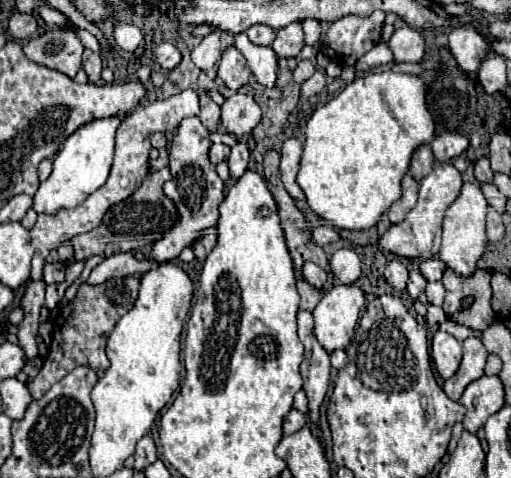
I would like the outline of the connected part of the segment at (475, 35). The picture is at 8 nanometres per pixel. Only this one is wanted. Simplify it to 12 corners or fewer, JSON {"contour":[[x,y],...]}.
{"contour":[[464,24],[448,34],[448,48],[464,72],[476,72],[488,40]]}

